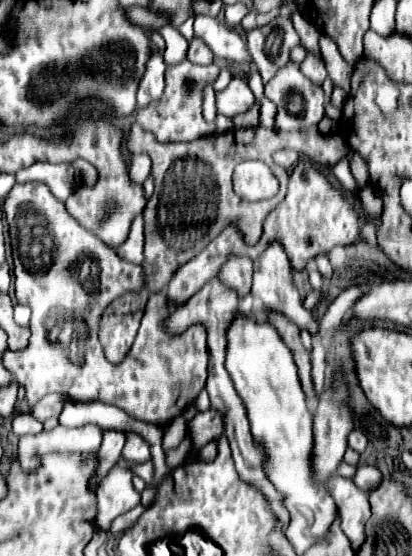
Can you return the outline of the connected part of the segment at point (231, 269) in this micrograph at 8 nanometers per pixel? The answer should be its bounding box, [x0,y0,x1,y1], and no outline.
[219,255,253,295]

